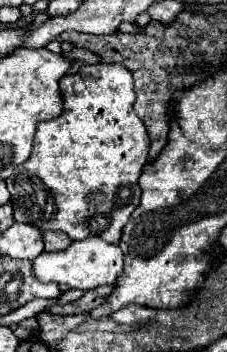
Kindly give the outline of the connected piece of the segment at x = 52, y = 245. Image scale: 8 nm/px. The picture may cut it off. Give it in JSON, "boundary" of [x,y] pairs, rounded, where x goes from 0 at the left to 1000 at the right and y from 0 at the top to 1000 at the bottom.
{"boundary":[[[216,653],[216,659],[189,659],[189,670],[198,670],[198,710],[207,716],[286,710],[322,688],[286,659],[233,659],[233,653]]]}

